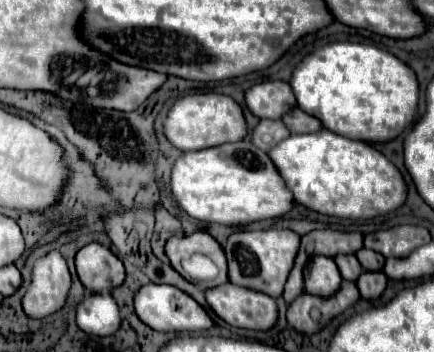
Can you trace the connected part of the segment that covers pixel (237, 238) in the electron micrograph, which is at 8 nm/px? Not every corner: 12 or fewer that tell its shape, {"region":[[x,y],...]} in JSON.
{"region":[[290,229],[236,231],[232,283],[282,295],[298,253]]}

